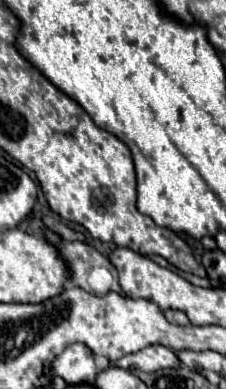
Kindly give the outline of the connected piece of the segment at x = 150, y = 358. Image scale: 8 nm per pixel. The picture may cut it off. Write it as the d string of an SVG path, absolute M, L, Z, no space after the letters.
M160 344L154 346L146 346L140 352L134 354L126 354L124 358L120 358L116 362L118 366L126 368L126 370L140 370L140 372L156 372L162 368L170 368L170 366L178 366L178 358L176 354Z

